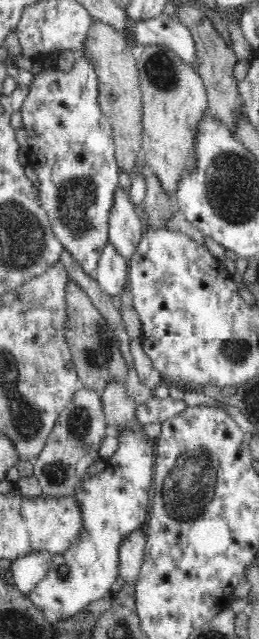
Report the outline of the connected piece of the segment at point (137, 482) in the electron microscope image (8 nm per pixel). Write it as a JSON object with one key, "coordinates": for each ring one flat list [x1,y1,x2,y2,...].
{"coordinates":[[124,433,117,437,119,448,117,452,105,460,106,467,99,474,85,478,81,486,77,488,75,497,77,505,83,513,83,532,79,536,79,542,73,544,67,552,54,555,52,570,42,578,28,592,28,597,37,608,41,608,47,620,63,622,67,618,73,618,79,612,85,611,91,602,107,595,111,591,111,584,120,575,118,548,122,538,134,530,140,530,149,514,149,492,152,483,152,466,154,463,153,443,148,436]]}

